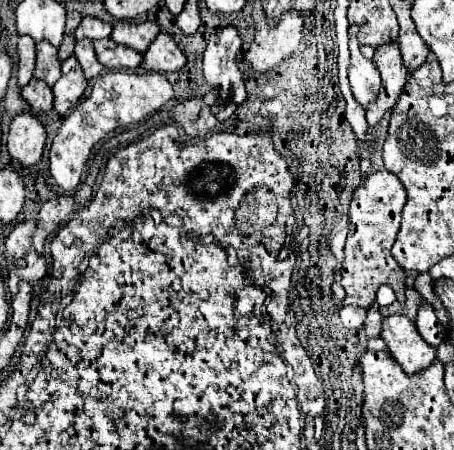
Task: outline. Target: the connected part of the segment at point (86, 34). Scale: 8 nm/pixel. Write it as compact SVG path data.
M84 17L74 33L76 39L104 39L112 33L112 25L110 23L104 23L102 19L96 19L96 17Z

